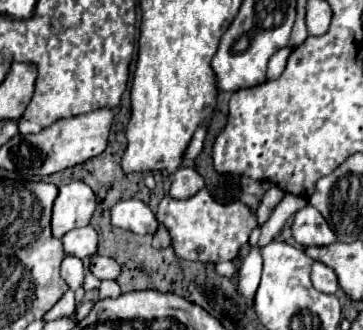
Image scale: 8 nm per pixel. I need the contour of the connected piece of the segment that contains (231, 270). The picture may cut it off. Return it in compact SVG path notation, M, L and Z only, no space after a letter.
M232 261L217 263L215 270L218 274L223 275L232 280L232 282L238 286L238 268Z

